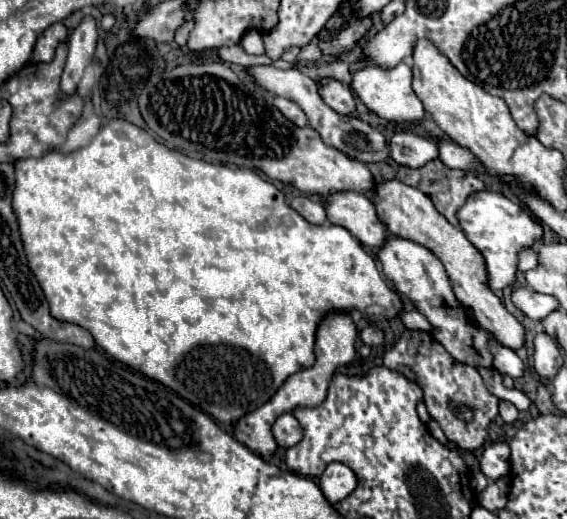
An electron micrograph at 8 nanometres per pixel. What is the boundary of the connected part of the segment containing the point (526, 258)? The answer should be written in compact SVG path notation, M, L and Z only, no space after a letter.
M525 247L523 251L521 251L521 255L519 255L519 271L521 273L525 273L525 271L529 271L529 269L535 269L537 267L537 253L531 249L531 247Z

